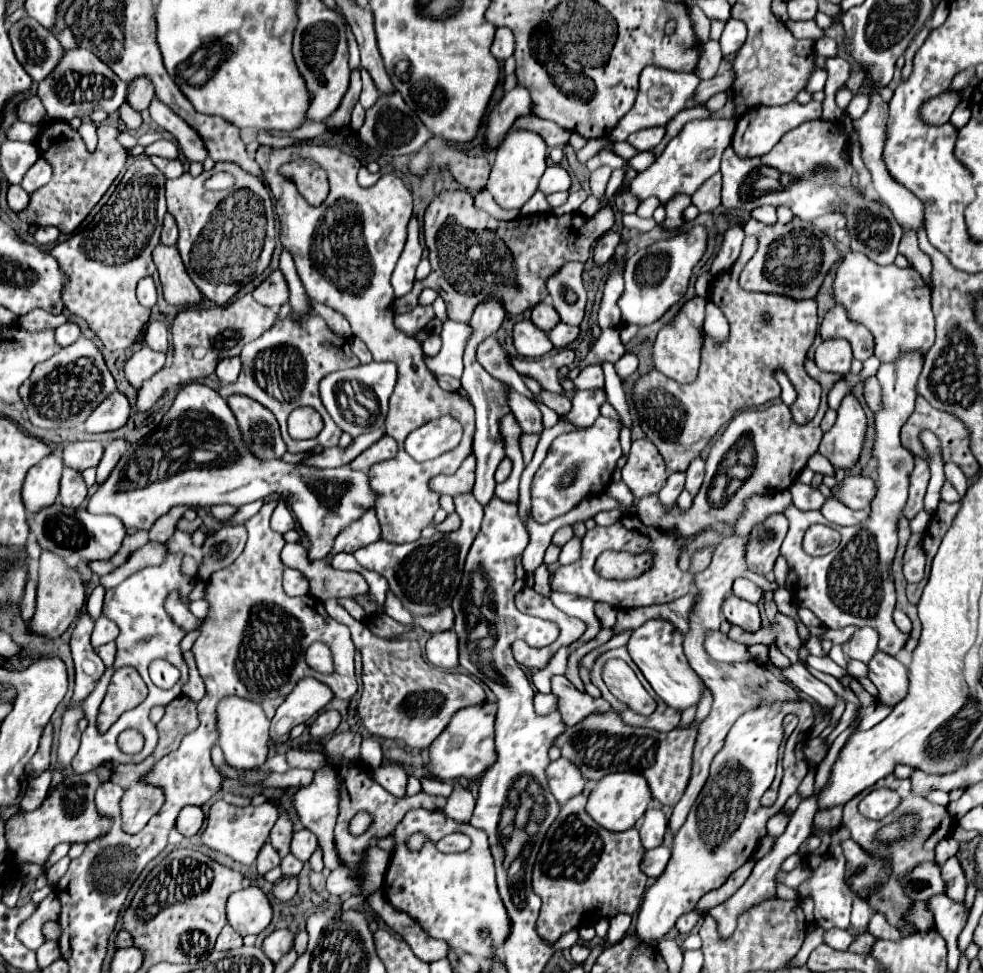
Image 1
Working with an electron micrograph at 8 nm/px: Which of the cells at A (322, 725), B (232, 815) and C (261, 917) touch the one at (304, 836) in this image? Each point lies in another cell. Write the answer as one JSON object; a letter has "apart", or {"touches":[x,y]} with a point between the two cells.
{"A":"apart","B":"apart","C":"apart"}

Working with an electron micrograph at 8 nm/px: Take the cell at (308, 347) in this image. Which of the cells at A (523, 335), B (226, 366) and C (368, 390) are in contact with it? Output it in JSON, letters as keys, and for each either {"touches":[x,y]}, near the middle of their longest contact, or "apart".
{"A":"apart","B":{"touches":[238,374]},"C":{"touches":[321,399]}}

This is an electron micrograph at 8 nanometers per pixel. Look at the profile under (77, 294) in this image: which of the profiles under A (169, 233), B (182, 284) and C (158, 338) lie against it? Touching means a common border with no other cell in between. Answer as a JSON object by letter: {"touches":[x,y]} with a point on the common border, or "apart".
{"A":{"touches":[162,226]},"B":{"touches":[152,258]},"C":{"touches":[145,329]}}

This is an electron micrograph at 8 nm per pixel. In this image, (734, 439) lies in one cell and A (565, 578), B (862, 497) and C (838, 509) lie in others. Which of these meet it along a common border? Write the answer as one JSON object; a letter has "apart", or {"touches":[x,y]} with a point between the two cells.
{"A":{"touches":[652,524]},"B":"apart","C":"apart"}

